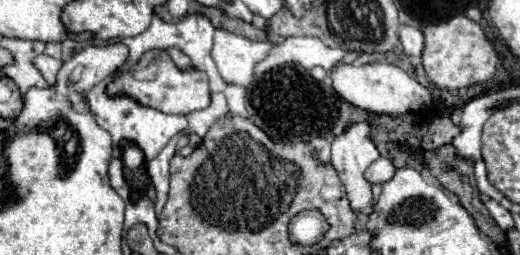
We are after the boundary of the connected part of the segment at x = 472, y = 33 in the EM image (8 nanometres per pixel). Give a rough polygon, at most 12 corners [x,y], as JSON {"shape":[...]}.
{"shape":[[470,18],[424,28],[422,66],[438,88],[494,76],[498,54]]}

